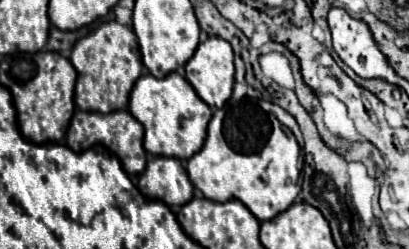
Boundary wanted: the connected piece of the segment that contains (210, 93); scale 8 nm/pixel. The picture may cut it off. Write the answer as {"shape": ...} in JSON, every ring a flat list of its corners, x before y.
{"shape":[[208,37,184,65,184,75,202,101,220,109,230,99,234,85,234,53,230,43,222,37]]}

